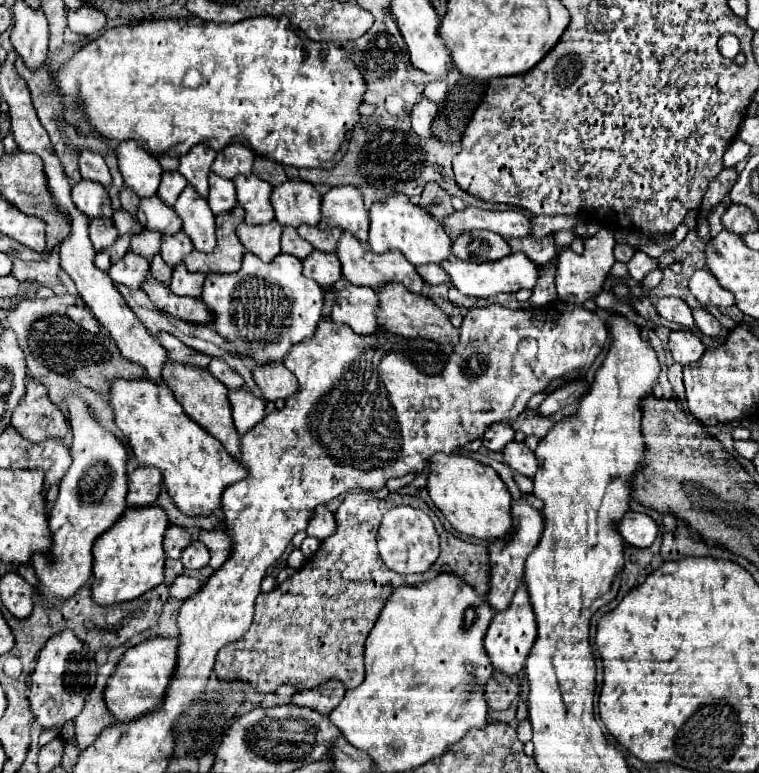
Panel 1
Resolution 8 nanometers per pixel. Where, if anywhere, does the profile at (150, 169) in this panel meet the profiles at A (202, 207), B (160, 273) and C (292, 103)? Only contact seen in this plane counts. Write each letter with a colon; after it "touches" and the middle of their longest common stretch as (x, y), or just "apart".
A: apart
B: apart
C: touches (139, 145)

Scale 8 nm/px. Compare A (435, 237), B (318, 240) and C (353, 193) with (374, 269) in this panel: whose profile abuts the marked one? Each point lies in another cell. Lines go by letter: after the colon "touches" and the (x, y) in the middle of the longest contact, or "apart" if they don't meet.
A: touches (391, 250)
B: touches (338, 241)
C: touches (355, 236)

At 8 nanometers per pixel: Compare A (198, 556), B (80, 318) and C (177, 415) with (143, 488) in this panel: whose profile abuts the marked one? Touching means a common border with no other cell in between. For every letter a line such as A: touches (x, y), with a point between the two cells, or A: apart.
A: apart
B: apart
C: touches (155, 469)

